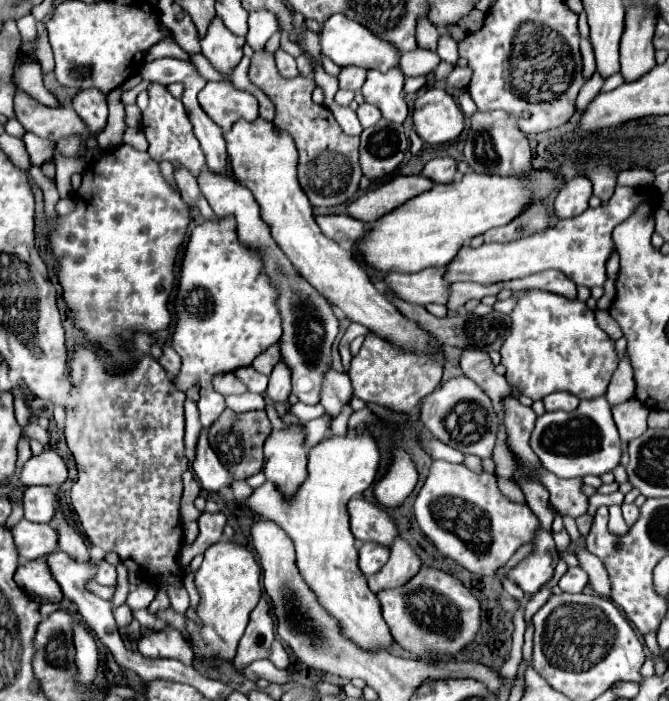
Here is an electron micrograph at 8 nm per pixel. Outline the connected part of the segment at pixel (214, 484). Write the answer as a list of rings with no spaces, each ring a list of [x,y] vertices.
[[[206,428],[202,430],[198,444],[196,444],[196,458],[192,462],[192,472],[198,478],[200,486],[208,492],[220,492],[220,490],[228,488],[228,484],[232,482],[232,476],[218,462],[218,456],[214,454],[214,450],[208,444],[208,430]]]

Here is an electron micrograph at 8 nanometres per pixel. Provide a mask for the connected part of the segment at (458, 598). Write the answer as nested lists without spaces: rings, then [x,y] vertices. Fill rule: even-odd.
[[[420,568],[420,572],[402,588],[378,594],[382,616],[396,642],[406,650],[422,654],[458,654],[466,648],[480,628],[480,602],[464,584],[442,570]]]

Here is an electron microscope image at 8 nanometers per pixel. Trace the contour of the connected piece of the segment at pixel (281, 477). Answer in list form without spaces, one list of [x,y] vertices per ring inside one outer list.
[[[290,424],[284,430],[272,430],[264,444],[262,472],[280,492],[292,496],[306,478],[306,428]]]

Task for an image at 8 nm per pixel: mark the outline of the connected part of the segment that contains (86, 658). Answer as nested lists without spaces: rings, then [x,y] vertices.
[[[74,626],[74,646],[76,646],[76,666],[78,666],[78,680],[88,684],[96,676],[98,668],[98,646],[94,636],[84,626]]]

